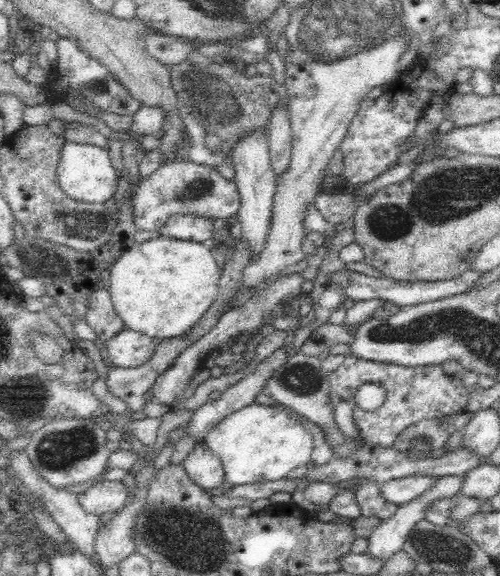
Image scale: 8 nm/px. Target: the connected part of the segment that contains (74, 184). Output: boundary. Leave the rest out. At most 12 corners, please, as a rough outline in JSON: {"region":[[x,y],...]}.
{"region":[[66,141],[57,162],[61,191],[104,203],[120,194],[109,152]]}

